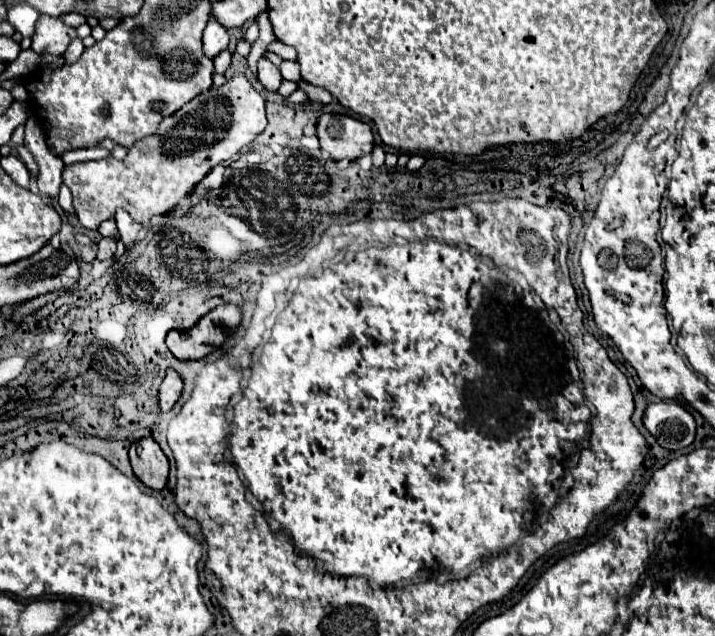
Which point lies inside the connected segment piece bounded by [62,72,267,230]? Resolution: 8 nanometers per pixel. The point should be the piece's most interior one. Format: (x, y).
(159, 170)

